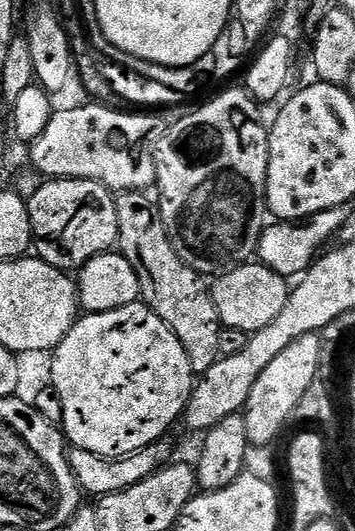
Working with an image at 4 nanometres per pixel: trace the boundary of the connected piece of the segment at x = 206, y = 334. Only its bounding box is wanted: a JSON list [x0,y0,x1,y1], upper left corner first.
[114,192,224,376]

